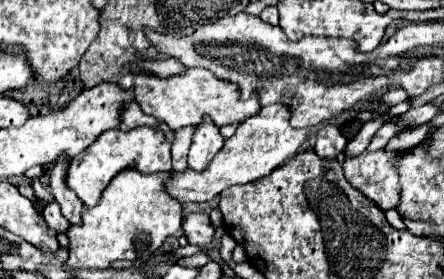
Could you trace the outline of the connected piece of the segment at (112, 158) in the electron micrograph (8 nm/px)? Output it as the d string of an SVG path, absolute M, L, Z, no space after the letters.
M136 127L130 131L122 129L108 129L104 131L96 143L92 143L84 153L76 155L70 159L70 169L68 169L68 187L82 199L86 207L98 205L102 191L108 187L108 183L118 175L118 171L124 171L128 167L134 166L138 171L151 173L168 173L172 171L172 161L170 161L170 141L166 135L156 129L156 127Z

